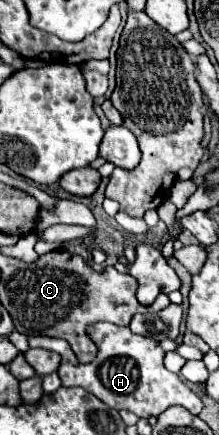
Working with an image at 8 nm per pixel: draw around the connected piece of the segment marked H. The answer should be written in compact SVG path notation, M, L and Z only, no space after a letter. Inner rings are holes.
M95 322L91 324L91 340L97 342L99 354L93 362L81 364L77 362L69 344L61 338L49 336L29 336L29 348L47 348L61 354L59 376L63 386L81 386L103 400L109 408L129 410L139 418L151 418L165 412L169 406L179 404L187 408L191 414L199 414L203 410L201 398L173 372L163 366L165 350L151 336L133 334L129 328L111 324L111 322Z

